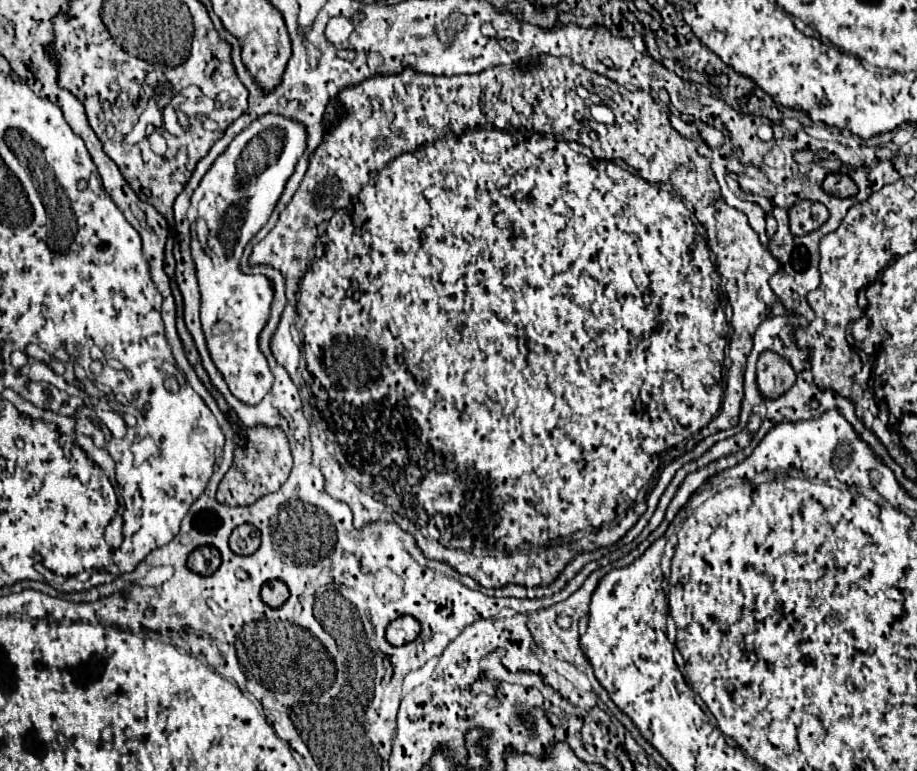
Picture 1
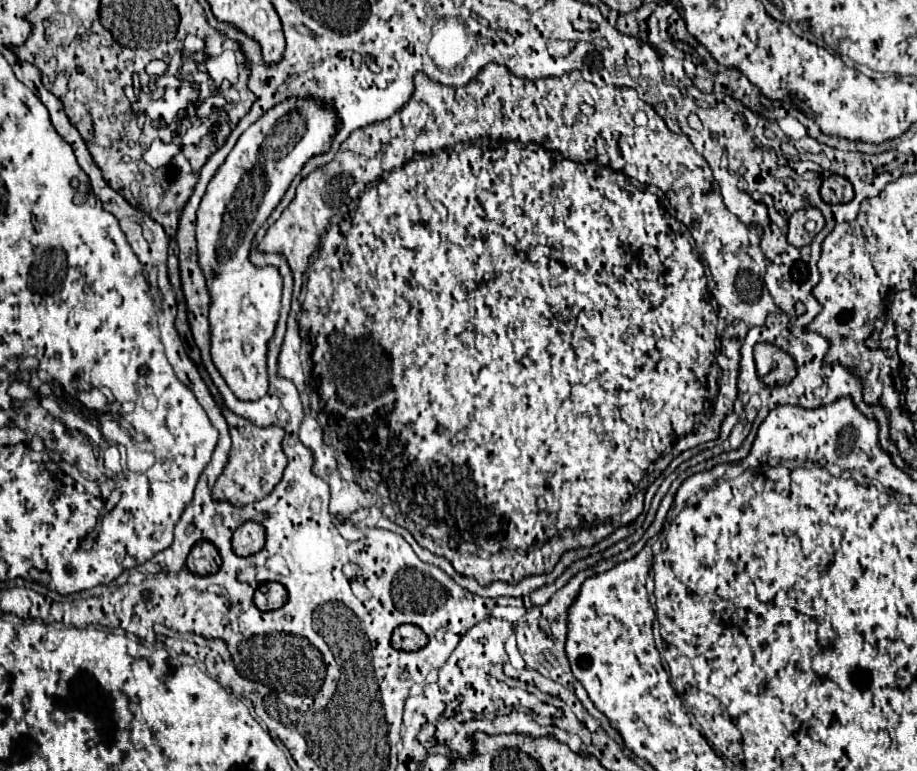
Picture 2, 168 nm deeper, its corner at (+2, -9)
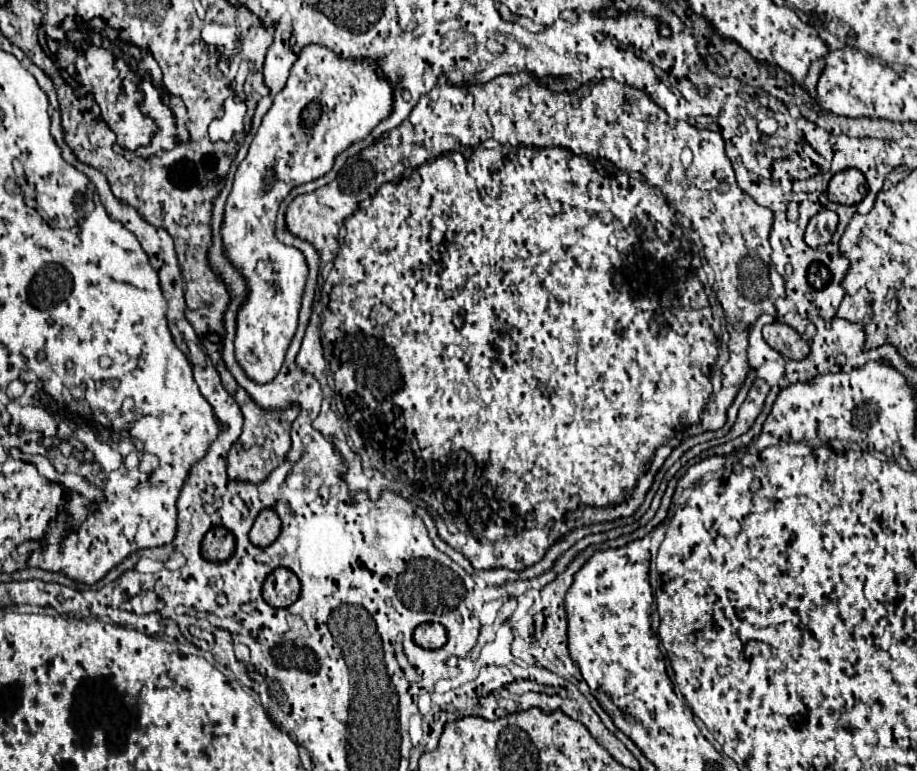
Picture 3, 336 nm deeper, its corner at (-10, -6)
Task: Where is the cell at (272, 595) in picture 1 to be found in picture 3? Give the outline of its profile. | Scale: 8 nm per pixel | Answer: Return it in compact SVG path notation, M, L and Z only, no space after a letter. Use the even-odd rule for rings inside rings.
M277 568L265 578L263 598L275 608L287 608L299 598L299 590L299 578L287 568Z

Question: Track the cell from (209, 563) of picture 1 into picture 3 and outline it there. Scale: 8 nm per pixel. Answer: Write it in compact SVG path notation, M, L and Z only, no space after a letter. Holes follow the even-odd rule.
M213 528L205 534L201 544L201 556L209 562L225 562L235 552L235 538L227 528Z

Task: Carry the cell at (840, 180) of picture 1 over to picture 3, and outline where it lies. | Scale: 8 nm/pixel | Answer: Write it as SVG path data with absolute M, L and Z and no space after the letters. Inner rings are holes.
M855 168L841 170L833 174L827 194L829 194L829 200L837 204L859 204L867 194L865 176Z

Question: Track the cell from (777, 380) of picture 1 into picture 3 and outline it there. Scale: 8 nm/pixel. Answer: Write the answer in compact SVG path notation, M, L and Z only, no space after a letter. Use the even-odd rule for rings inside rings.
M769 324L763 328L765 342L781 356L791 360L803 360L809 354L809 344L785 324Z

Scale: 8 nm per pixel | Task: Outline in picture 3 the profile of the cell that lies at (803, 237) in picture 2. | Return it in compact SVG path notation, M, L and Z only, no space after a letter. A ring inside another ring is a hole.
M821 210L819 214L815 214L809 224L807 224L807 230L805 230L805 242L811 246L811 248L819 248L823 244L827 244L837 228L837 214L831 212L831 210Z

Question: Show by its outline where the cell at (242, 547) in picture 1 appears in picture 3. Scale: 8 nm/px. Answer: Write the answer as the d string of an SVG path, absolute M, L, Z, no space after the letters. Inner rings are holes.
M267 508L267 510L261 510L261 514L257 516L257 520L249 532L249 540L253 546L267 548L277 540L279 532L281 532L281 520L275 510Z

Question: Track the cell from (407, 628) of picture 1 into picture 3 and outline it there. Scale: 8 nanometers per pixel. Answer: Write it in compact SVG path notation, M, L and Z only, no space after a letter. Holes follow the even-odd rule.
M429 622L429 624L421 624L415 628L413 640L417 646L433 650L433 648L441 648L447 642L447 634L445 634L445 628L441 624Z

